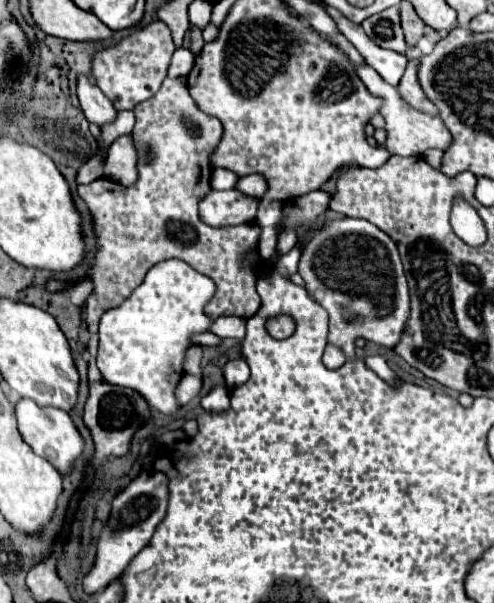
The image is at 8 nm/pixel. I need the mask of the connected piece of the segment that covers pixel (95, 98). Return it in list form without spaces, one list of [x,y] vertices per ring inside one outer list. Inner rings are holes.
[[[78,77],[78,99],[90,123],[96,123],[98,127],[114,123],[118,111],[114,109],[110,99],[98,89],[98,85],[92,83],[88,77]]]

